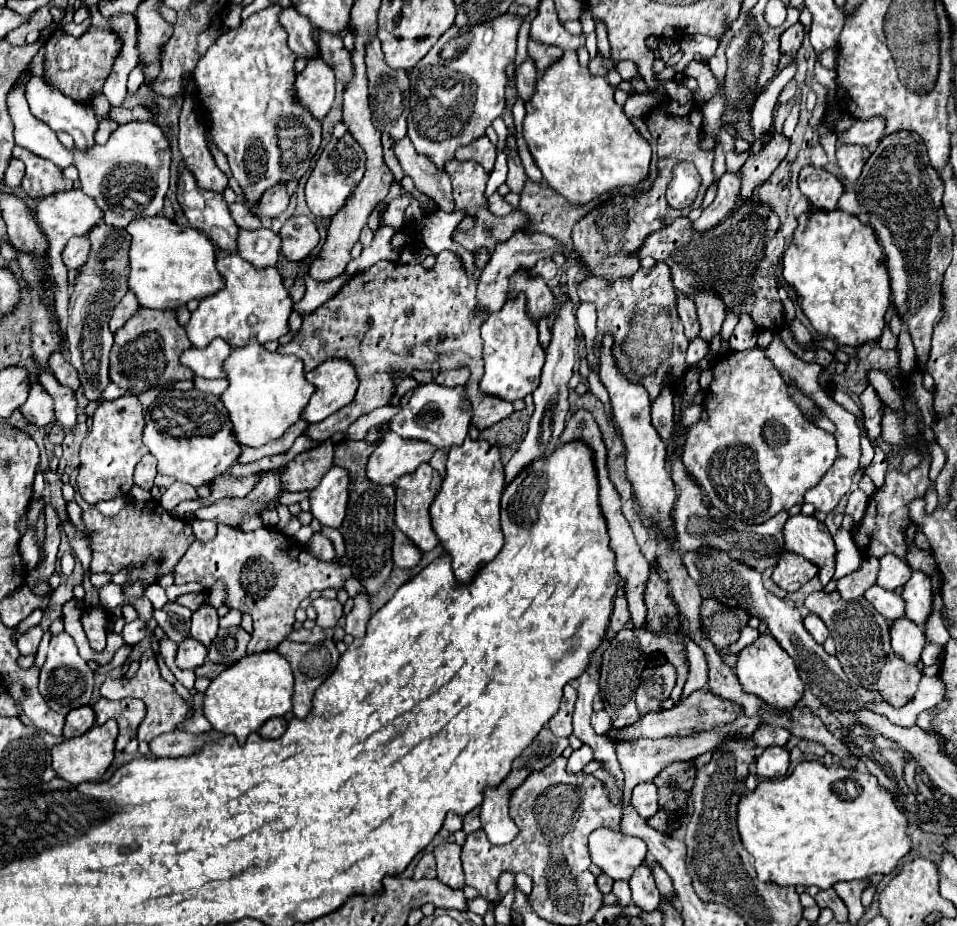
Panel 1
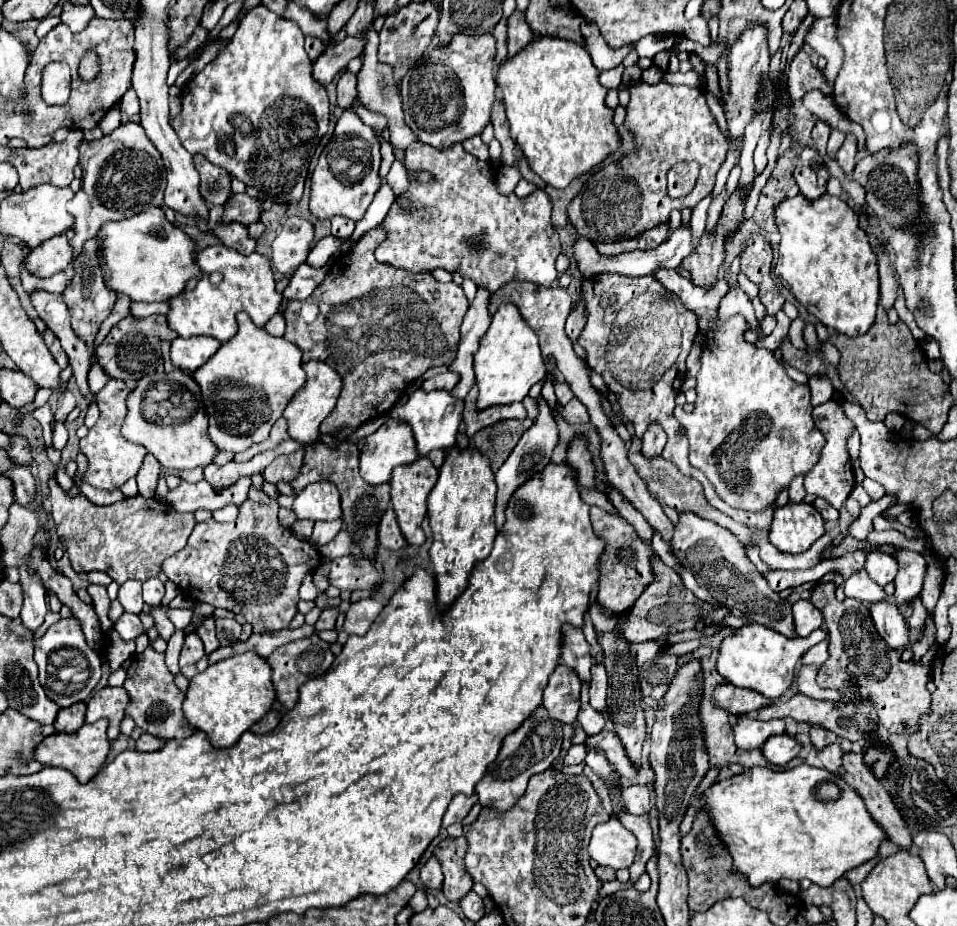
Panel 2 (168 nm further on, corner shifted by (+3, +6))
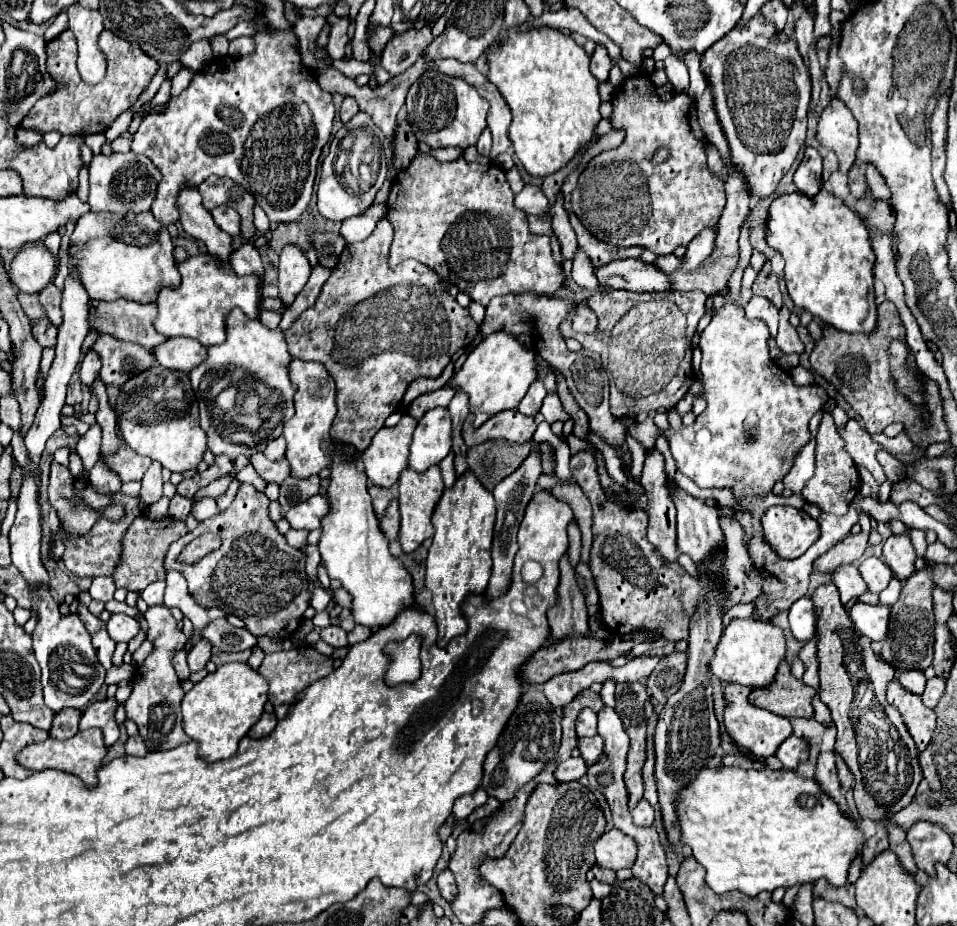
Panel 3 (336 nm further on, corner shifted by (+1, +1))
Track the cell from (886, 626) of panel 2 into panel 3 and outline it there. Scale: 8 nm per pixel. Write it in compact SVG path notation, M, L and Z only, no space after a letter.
M856 602L850 610L850 616L852 616L852 622L856 624L856 628L870 640L874 640L874 642L886 640L888 622L890 622L888 606L884 606L884 604L870 606L870 604Z

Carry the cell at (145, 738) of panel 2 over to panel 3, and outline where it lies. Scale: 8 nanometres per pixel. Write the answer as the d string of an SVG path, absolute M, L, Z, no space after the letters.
M134 736L134 738L128 738L128 742L126 742L126 754L146 756L148 748L146 748L146 744L144 744L144 740L140 736Z

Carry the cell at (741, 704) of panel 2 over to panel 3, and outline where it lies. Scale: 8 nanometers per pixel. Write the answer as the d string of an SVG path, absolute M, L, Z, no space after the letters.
M784 660L784 664L776 672L776 680L774 680L772 688L768 688L768 692L752 690L748 700L756 708L770 710L784 718L794 718L794 716L812 718L814 710L812 710L810 702L812 702L814 692L816 690L812 690L810 686L806 686L804 682L796 680L790 674L790 664L788 664L788 660Z

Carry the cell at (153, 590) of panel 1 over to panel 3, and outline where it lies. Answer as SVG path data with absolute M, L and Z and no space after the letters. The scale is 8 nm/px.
M152 582L150 586L144 588L144 592L142 592L140 596L142 596L142 600L144 600L148 606L162 604L162 596L164 596L164 582Z

